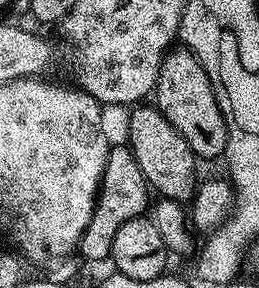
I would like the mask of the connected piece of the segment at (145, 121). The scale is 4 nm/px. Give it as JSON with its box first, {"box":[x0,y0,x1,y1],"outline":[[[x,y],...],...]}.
{"box":[128,103,200,201],"outline":[[[143,103],[131,112],[134,113],[130,116],[128,147],[132,150],[136,162],[140,162],[140,170],[147,184],[161,199],[193,201],[200,183],[200,175],[198,176],[200,161],[195,156],[192,146],[184,142],[180,130],[176,130],[176,126],[172,126],[172,122],[168,122],[168,118],[164,118],[162,111],[153,103]]]}

